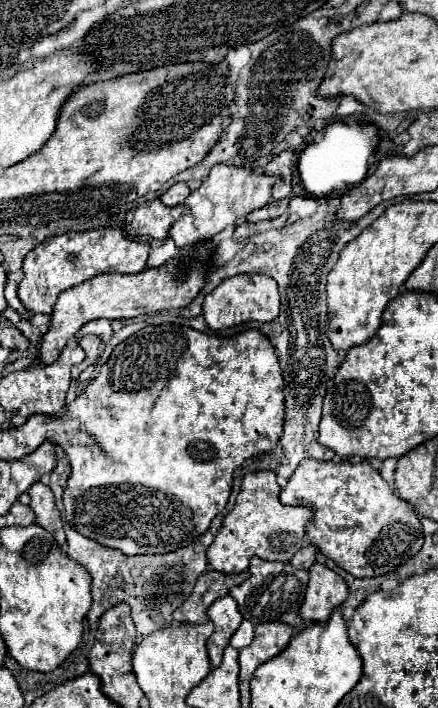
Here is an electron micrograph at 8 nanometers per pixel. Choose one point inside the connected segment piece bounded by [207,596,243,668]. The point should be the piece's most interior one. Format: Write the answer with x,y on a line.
223,612

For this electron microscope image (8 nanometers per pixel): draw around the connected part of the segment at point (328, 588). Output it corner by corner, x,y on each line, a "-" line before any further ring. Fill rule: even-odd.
313,564
299,614
305,622
325,622
333,614
333,608
339,608
345,602
347,594
347,584
339,574
323,564

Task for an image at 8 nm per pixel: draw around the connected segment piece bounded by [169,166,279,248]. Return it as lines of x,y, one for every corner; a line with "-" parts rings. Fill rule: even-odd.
215,166
209,176
201,182
201,186
191,192
191,196
185,200
185,206
189,208
187,214
183,214
169,230
169,238
173,238
175,246
187,246
201,238
211,238
219,234
225,226
231,226
237,222
237,218
247,216
249,212
265,206
273,200
271,188
279,178
267,176
267,174
255,174
253,168
243,166

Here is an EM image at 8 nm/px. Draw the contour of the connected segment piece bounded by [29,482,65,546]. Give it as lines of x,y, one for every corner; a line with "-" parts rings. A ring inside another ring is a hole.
35,482
29,488
29,496
31,496
31,508
35,510
37,516
37,524
41,528
45,528
47,532
51,532
57,540
59,546
65,544
65,532
63,532
63,524
61,524
61,514
55,506
55,496
51,492
49,486
45,486
43,482

